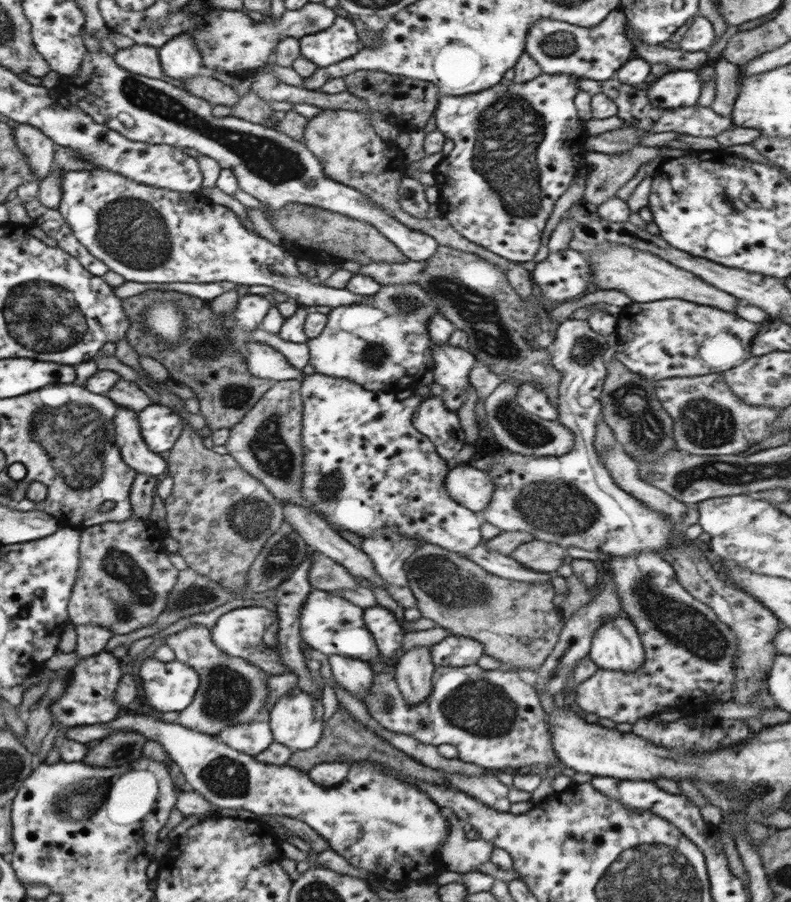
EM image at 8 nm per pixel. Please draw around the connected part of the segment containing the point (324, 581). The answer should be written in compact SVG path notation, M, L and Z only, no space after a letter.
M314 551L309 559L308 582L313 589L334 592L352 590L358 586L354 576L328 555Z

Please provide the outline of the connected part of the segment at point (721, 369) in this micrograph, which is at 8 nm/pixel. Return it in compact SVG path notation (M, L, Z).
M662 299L649 303L634 303L622 308L618 314L616 335L618 338L614 360L630 372L652 382L670 378L686 378L724 373L752 357L750 345L760 333L759 323L744 320L736 313L704 306L682 299Z

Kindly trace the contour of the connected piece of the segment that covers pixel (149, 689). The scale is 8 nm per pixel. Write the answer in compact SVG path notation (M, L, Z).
M155 655L142 662L136 680L153 710L164 713L188 707L201 678L190 665L176 659L162 662Z

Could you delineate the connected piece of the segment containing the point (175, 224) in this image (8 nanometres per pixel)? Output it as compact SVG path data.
M95 167L84 171L63 170L61 172L60 188L62 190L62 198L57 209L58 212L61 212L64 220L70 225L74 236L83 244L87 251L90 251L92 256L102 261L110 271L123 276L128 282L143 282L146 284L148 284L148 282L158 282L158 284L164 284L164 282L198 282L198 284L208 284L208 282L222 282L222 280L227 280L234 282L234 284L238 286L242 284L248 284L248 286L270 286L270 288L286 293L290 298L293 298L297 304L305 304L307 306L331 306L332 308L361 303L369 299L369 297L366 296L352 294L352 292L348 292L346 289L327 287L316 280L308 278L305 274L301 274L296 267L297 257L288 252L287 247L270 243L270 241L259 235L256 231L249 230L241 223L238 216L231 209L214 203L201 191L188 193L174 192L167 188L156 188L148 184L140 184L136 180L130 180L117 172L108 172L107 170Z

